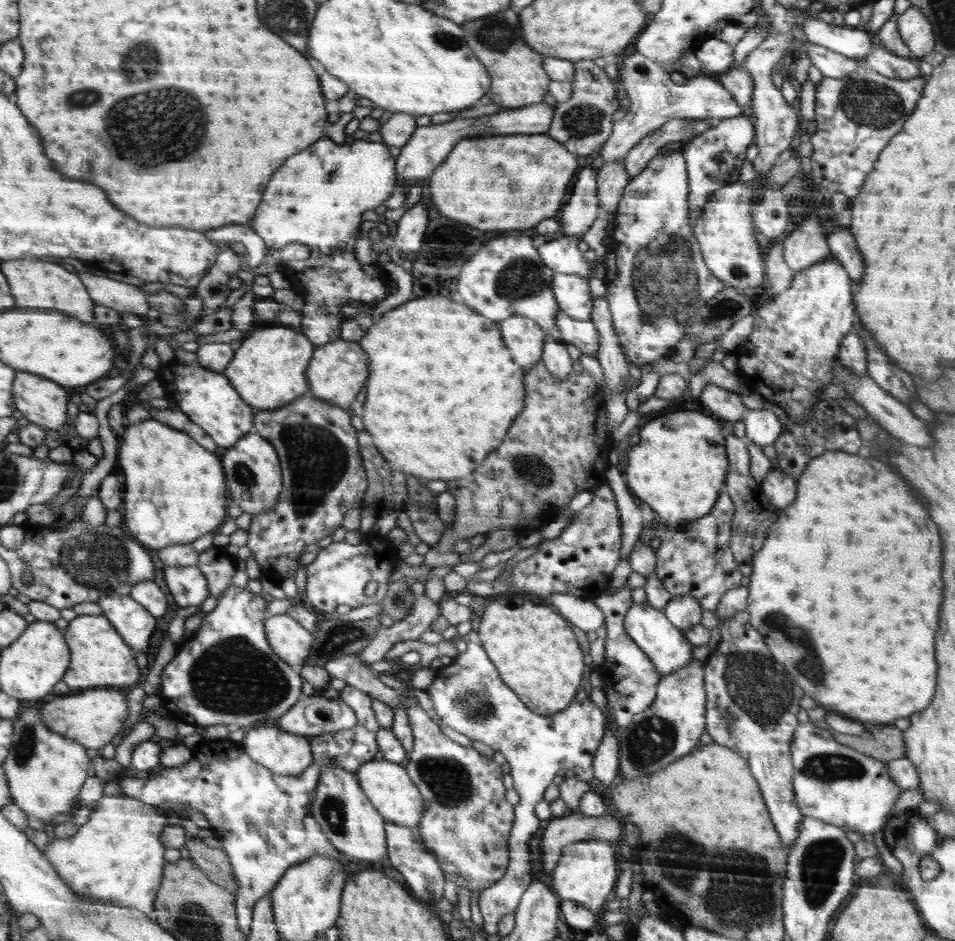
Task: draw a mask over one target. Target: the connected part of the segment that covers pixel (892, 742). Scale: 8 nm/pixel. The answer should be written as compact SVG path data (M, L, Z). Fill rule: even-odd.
M892 724L878 727L878 732L870 736L859 737L842 734L840 744L852 744L852 749L857 752L884 762L906 756L903 731Z

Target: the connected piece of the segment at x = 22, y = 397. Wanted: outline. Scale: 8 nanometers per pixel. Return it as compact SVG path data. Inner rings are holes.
M30 371L18 372L15 397L18 409L29 422L54 432L58 432L64 424L70 423L68 404L71 396L66 387Z

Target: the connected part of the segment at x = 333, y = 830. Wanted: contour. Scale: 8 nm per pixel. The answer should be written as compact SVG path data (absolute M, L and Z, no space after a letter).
M334 760L328 767L324 767L311 814L332 846L352 859L382 862L388 856L387 822L375 805L368 800L358 777L348 769L340 767Z

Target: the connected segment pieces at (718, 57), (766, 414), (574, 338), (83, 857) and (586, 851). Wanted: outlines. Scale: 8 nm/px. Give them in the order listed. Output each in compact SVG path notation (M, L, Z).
M714 36L710 40L705 40L702 46L697 48L695 55L700 60L703 70L709 70L719 76L731 68L734 46Z
M748 409L743 417L745 438L761 447L773 444L782 434L782 422L769 409Z
M559 309L557 325L565 344L574 345L583 355L597 356L599 339L596 324L591 319L578 320Z
M128 795L105 796L80 833L66 840L52 840L44 852L59 869L60 875L66 877L70 887L82 895L94 901L134 907L155 917L159 892L166 878L167 845L163 834L171 823L173 819L166 816L164 808L159 805Z
M583 840L572 843L563 851L563 856L552 872L552 884L560 899L574 900L586 905L592 913L600 916L606 896L614 890L618 878L618 866L612 842L608 840Z

